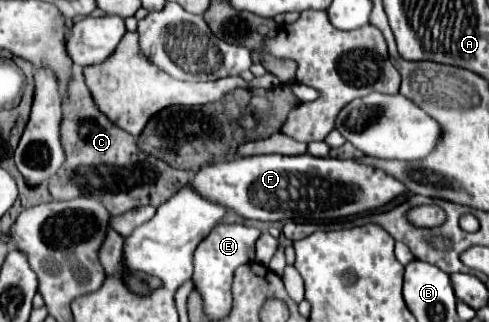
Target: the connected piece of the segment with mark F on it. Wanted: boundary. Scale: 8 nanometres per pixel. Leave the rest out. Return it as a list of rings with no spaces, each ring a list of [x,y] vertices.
[[[265,154],[219,162],[203,166],[191,184],[199,194],[227,206],[239,216],[263,222],[335,222],[361,212],[365,214],[383,208],[407,192],[403,182],[379,168],[357,160],[341,160],[331,156],[317,158],[311,154]]]

